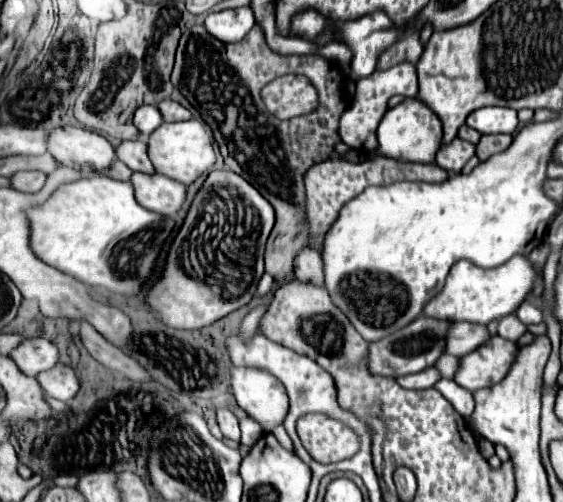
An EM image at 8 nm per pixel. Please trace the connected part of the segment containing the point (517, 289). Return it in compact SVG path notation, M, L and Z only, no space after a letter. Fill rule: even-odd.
M514 255L508 263L494 269L482 269L462 259L450 269L444 289L424 307L424 315L446 321L490 323L494 319L502 319L514 313L526 299L526 295L532 291L534 283L536 283L536 271L524 255Z

